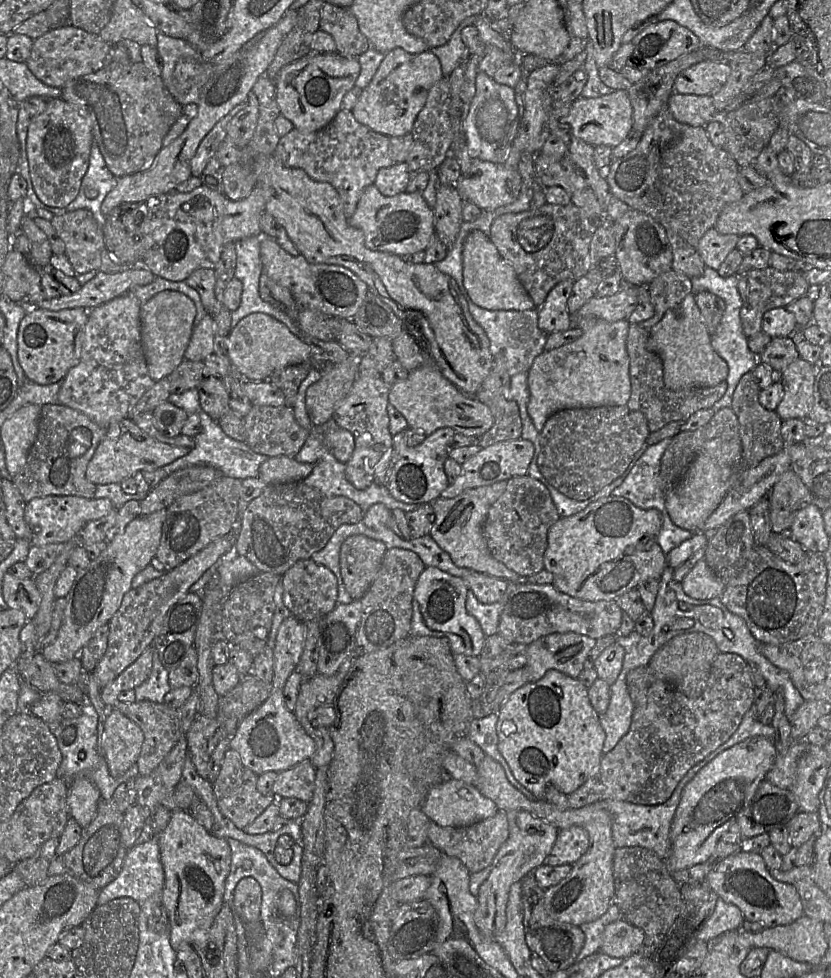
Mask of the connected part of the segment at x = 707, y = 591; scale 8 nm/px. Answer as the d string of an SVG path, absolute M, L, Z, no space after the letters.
M704 558L681 581L683 591L694 599L712 599L720 597L726 584L709 568Z

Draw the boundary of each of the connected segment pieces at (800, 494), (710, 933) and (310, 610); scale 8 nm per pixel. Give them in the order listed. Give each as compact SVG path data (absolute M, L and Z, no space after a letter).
M789 469L774 484L768 495L773 533L787 533L799 510L812 503L812 495L799 476Z
M719 898L711 916L703 923L697 941L709 941L727 931L741 930L744 922L741 910Z
M311 558L297 561L281 579L283 602L292 616L307 623L320 620L338 604L338 583L334 573L327 567L316 563Z

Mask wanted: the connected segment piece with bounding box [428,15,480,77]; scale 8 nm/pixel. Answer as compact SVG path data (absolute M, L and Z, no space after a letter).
M473 15L461 22L449 41L439 47L428 49L438 57L444 76L448 77L455 68L468 57L469 49L464 44L461 32L466 26L472 26L480 16Z

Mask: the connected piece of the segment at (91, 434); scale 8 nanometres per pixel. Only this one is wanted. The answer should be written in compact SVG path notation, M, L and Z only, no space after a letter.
M46 404L41 408L39 431L31 447L27 461L22 470L12 481L24 500L28 503L34 498L46 496L79 496L87 499L95 498L96 484L86 478L86 470L96 449L107 435L107 428L93 422L85 414L60 404Z

